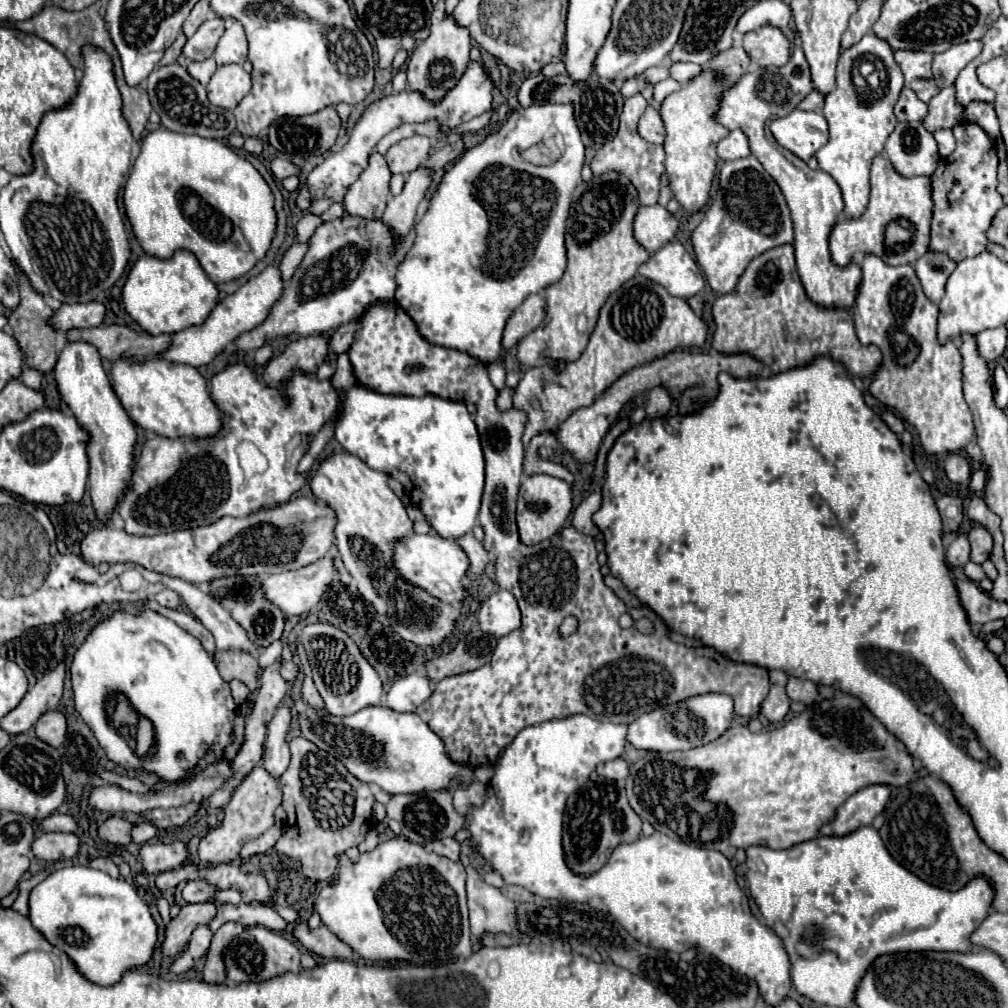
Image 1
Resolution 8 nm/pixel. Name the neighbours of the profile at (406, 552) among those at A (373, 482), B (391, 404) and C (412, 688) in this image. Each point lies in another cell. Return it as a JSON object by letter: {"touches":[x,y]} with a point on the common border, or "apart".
{"A":{"touches":[413,583]},"B":{"touches":[448,537]},"C":"apart"}

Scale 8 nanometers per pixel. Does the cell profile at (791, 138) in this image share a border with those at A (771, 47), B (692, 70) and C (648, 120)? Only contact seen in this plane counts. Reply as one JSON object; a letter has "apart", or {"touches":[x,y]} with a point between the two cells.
{"A":"apart","B":"apart","C":"apart"}

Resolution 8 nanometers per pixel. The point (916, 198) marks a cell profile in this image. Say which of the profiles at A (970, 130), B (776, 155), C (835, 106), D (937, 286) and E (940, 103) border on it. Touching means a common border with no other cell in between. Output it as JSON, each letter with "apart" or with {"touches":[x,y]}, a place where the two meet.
{"A":{"touches":[932,212]},"B":{"touches":[829,249]},"C":{"touches":[870,189]},"D":{"touches":[920,256]},"E":"apart"}

